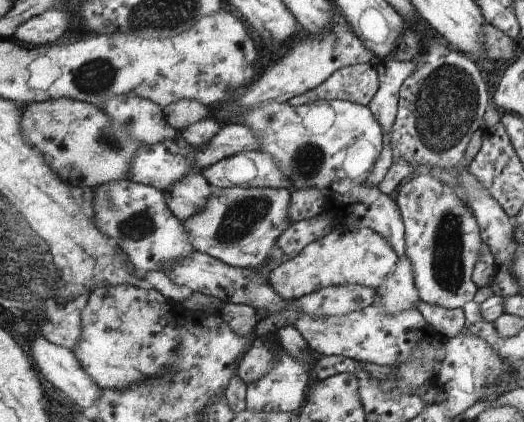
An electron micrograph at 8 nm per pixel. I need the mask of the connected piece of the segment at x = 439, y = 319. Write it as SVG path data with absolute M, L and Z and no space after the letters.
M420 301L418 310L425 318L425 323L432 327L443 340L455 337L461 330L465 330L464 311L461 308L452 310L441 306L432 306Z

